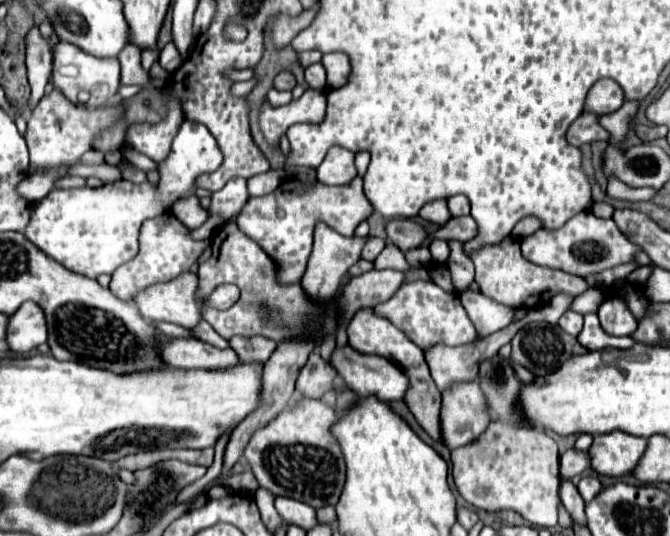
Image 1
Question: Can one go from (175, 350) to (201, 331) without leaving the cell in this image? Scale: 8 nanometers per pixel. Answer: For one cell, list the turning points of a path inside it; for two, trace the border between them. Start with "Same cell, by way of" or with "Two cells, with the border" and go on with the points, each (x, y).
Two cells, with the border (196, 338), (199, 340), (203, 340), (203, 342), (207, 342), (207, 344), (211, 344), (211, 346), (215, 346), (215, 348), (225, 349), (230, 347)

